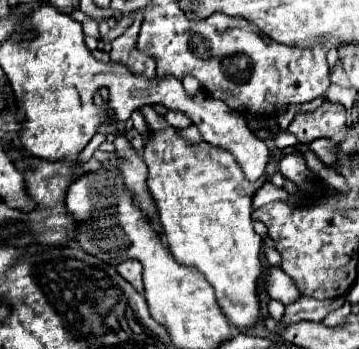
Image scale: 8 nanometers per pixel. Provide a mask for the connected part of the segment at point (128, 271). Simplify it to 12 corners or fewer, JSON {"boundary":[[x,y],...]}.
{"boundary":[[137,259],[117,265],[117,273],[127,279],[141,295],[141,263]]}

